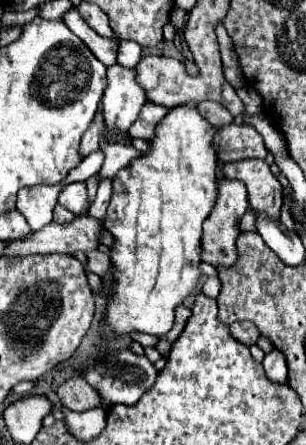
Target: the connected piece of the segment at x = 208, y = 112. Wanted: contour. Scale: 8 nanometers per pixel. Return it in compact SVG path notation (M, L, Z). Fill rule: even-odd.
M200 102L198 108L200 108L200 114L214 126L226 126L234 120L234 116L218 102Z

